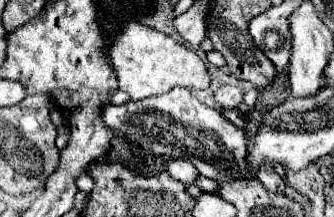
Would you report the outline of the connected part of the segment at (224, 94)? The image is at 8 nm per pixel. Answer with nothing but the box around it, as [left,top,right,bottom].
[214,85,242,107]

